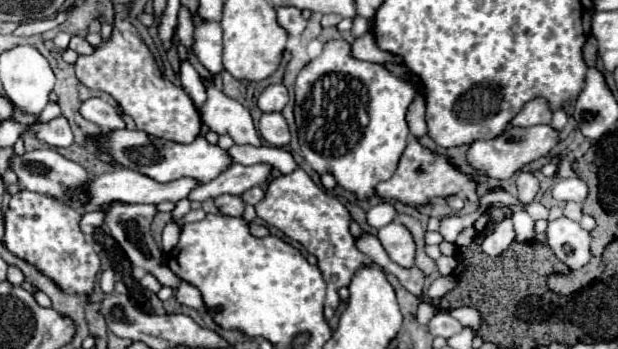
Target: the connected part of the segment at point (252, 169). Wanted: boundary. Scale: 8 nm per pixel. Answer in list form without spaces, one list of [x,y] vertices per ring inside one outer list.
[[[265,162],[253,164],[253,166],[233,164],[229,170],[225,170],[223,174],[219,174],[209,184],[203,184],[203,186],[197,186],[195,190],[191,190],[189,200],[203,202],[203,200],[209,200],[209,198],[217,198],[221,194],[241,196],[249,188],[265,186],[269,182],[271,170],[273,170],[273,166],[265,164]]]

